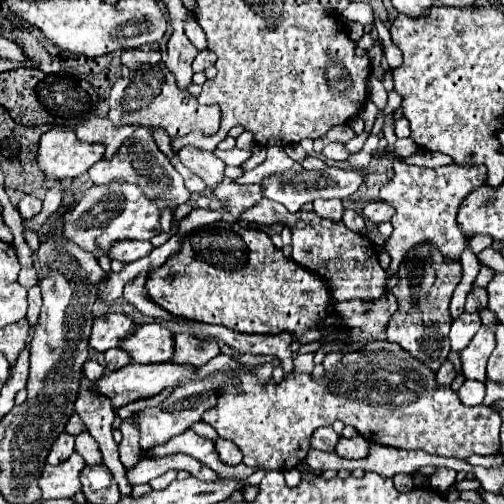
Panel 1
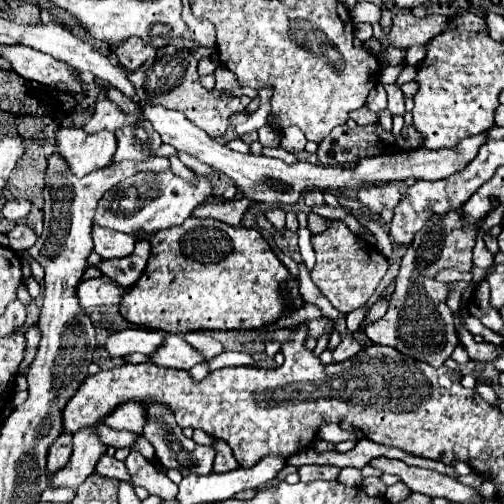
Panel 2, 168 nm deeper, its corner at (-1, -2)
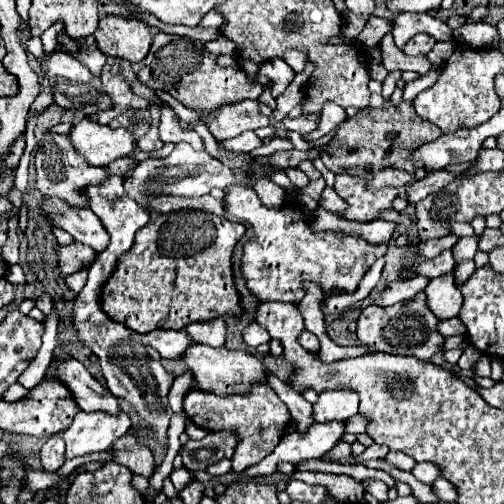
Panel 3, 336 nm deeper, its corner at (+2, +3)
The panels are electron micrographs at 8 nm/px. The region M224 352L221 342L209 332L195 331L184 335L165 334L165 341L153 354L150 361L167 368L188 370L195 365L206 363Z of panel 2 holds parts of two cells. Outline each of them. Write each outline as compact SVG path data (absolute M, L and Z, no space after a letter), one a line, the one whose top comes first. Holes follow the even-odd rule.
M187 332L183 335L183 338L188 344L191 344L193 348L196 348L196 351L201 352L201 355L207 358L207 361L212 360L212 358L224 352L221 342L211 337L209 332Z
M166 333L163 345L150 354L150 361L157 366L189 371L195 365L206 363L207 358L188 344L183 335Z

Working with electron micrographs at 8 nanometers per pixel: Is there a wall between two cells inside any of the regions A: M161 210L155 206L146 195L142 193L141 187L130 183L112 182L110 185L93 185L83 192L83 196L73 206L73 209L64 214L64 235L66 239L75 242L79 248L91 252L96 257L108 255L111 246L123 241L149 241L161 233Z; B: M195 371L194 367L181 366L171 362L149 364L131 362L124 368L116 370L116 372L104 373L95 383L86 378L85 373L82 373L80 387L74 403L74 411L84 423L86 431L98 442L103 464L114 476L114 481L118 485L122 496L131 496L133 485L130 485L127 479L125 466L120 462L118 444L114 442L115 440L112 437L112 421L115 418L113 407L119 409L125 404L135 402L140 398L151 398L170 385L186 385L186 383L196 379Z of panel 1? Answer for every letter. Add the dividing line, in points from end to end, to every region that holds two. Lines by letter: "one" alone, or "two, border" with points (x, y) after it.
A: one
B: two, border (95, 383), (94, 387), (106, 396), (113, 406)

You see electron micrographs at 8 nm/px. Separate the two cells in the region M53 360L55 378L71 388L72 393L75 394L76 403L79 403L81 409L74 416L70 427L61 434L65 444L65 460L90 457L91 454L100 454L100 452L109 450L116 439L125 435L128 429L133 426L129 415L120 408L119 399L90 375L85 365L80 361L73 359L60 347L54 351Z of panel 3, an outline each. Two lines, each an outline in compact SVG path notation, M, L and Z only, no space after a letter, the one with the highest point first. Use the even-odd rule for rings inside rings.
M60 347L54 351L53 360L55 378L71 388L82 411L109 415L119 415L123 411L119 399L90 375L80 361L73 359Z
M122 411L119 415L101 412L77 413L68 429L61 437L65 444L65 460L79 457L90 457L107 451L125 435L131 425L129 415Z

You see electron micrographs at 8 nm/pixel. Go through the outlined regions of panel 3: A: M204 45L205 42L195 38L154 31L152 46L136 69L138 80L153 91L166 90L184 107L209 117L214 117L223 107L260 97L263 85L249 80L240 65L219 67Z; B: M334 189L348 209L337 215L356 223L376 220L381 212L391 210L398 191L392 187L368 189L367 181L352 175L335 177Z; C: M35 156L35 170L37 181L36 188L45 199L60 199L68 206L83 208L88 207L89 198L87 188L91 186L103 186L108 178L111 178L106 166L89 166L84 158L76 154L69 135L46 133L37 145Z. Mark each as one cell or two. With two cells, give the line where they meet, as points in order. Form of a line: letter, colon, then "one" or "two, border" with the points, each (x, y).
A: one
B: one
C: one

